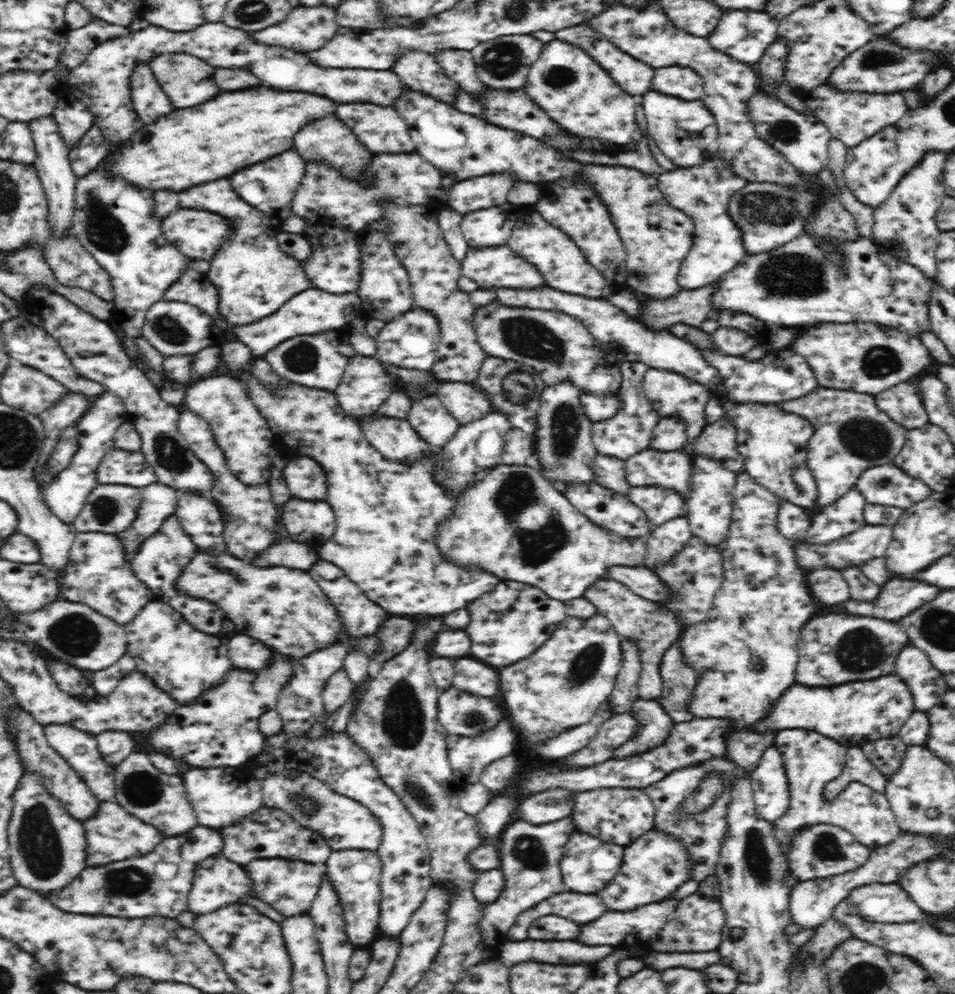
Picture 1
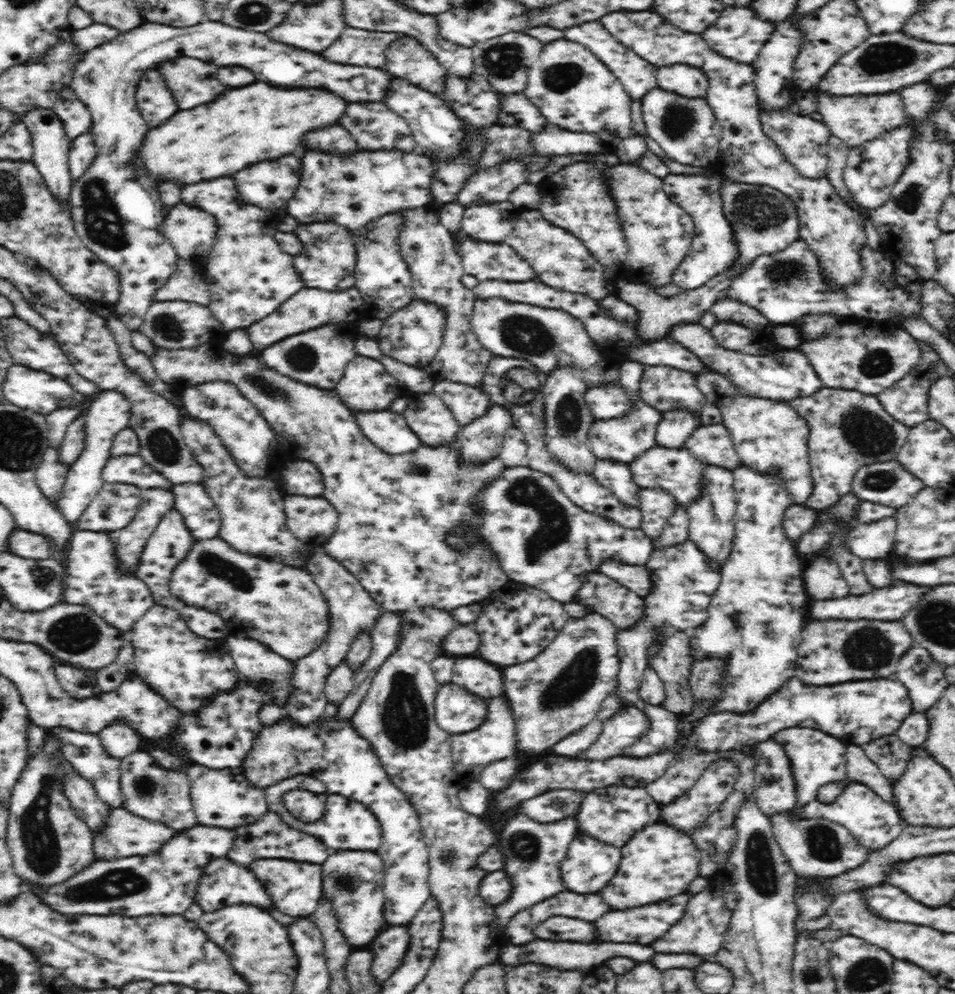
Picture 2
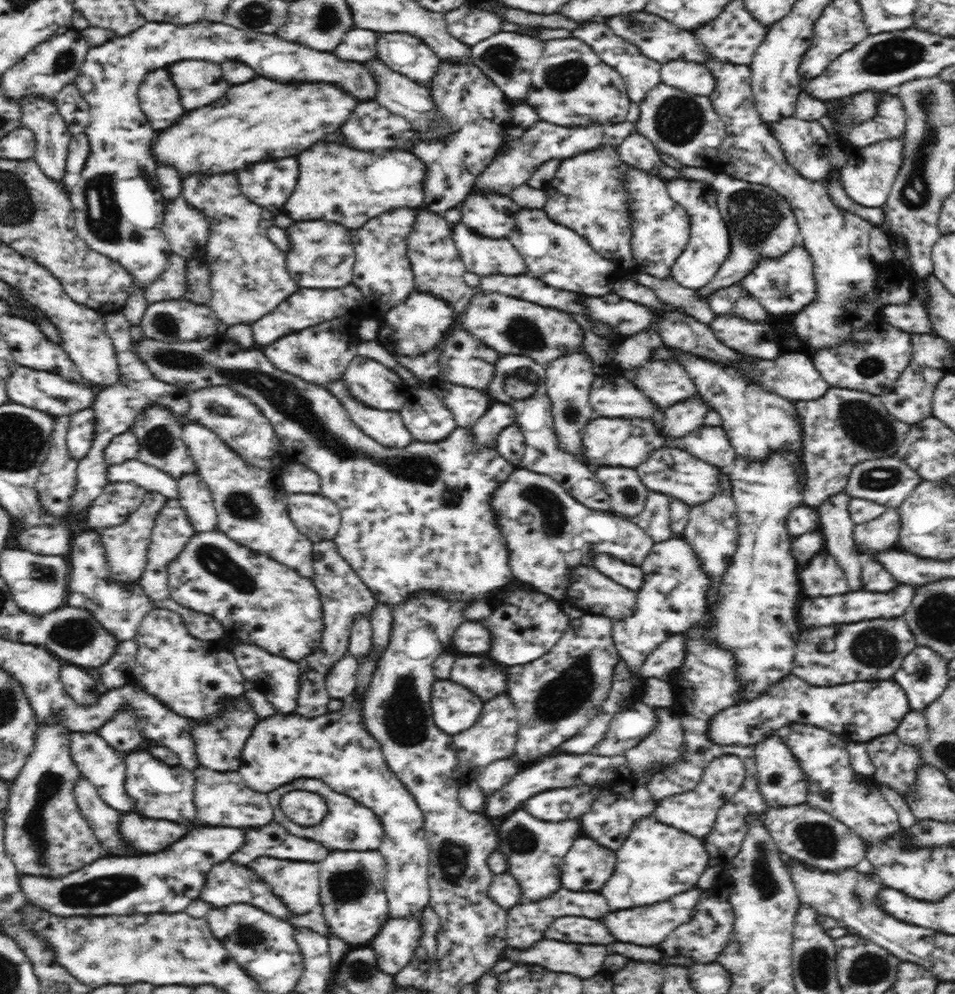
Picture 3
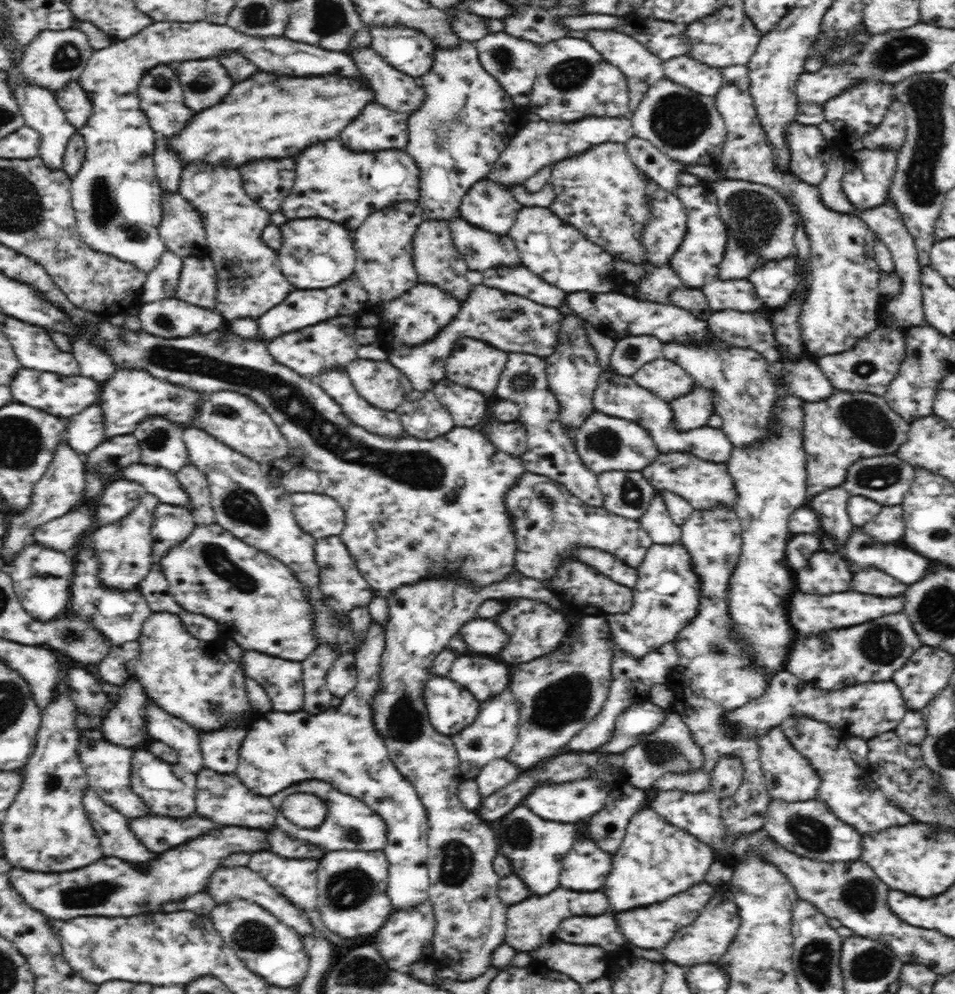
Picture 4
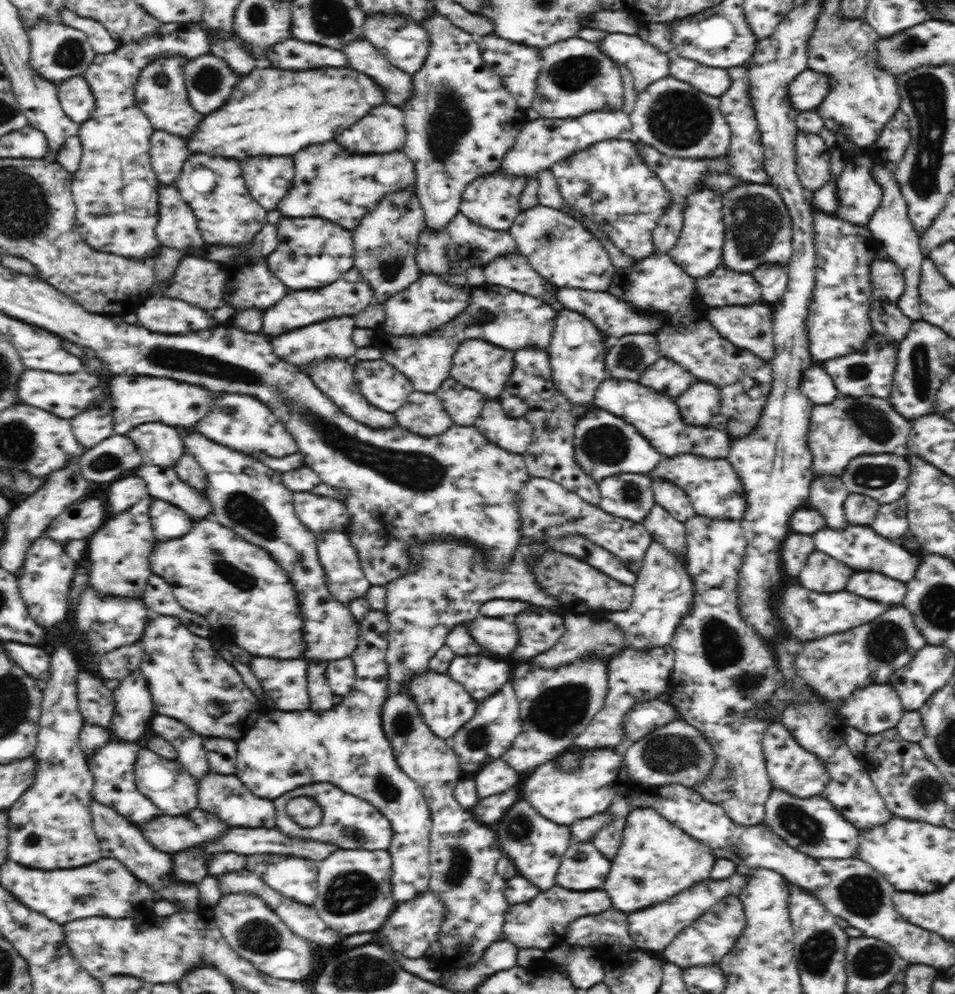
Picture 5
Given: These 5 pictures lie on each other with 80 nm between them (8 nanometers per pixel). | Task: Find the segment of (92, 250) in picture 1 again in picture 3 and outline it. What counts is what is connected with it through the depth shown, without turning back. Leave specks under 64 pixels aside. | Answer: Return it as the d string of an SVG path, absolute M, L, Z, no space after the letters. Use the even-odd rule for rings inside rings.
M206 19L190 25L147 22L126 36L118 35L103 45L91 47L73 82L82 98L85 98L89 104L91 112L90 124L84 130L90 145L90 156L80 172L80 179L68 190L68 193L74 207L77 236L92 250L110 258L132 275L132 281L136 286L130 288L128 300L120 310L131 326L141 325L144 312L149 305L145 291L158 277L163 276L173 256L170 243L164 238L160 229L164 220L165 204L160 194L158 178L156 178L156 164L150 156L154 130L150 128L150 123L142 112L137 92L148 72L179 62L179 60L207 60L216 64L222 64L226 60L242 61L244 64L250 64L258 76L264 76L282 84L330 82L362 101L374 101L376 88L378 88L374 74L363 64L342 62L332 54L324 54L324 52L310 50L306 46L284 42L272 34L246 32L223 22L210 22Z

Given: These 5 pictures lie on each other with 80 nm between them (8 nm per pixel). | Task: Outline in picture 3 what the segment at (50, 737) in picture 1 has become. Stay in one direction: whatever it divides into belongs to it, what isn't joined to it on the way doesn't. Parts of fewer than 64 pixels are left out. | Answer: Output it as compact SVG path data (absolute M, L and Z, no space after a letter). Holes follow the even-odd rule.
M72 731L72 734L70 734L70 757L76 763L76 767L78 767L78 771L82 773L82 776L96 787L102 801L118 812L136 814L134 799L125 791L125 756L128 755L128 753L120 753L112 749L96 733Z

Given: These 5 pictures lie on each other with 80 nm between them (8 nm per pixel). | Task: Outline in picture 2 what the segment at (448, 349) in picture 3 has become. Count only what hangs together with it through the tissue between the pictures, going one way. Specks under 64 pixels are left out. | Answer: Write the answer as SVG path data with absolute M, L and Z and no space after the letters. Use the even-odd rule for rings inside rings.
M430 207L402 209L401 216L405 218L405 223L397 241L402 259L412 274L414 299L434 303L447 317L442 346L429 365L429 372L436 380L456 381L463 385L480 387L488 362L494 354L488 352L487 348L482 348L470 328L476 297L473 290L466 289L460 280L460 276L465 273L460 268L461 256L455 249L450 231L439 221L438 212Z

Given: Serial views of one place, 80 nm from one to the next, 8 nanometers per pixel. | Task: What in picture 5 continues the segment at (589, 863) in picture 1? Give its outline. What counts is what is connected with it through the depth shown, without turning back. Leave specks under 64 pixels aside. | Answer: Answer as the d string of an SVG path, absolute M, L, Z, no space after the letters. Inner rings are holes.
M572 842L556 876L556 884L568 890L596 890L610 872L610 859L590 842Z

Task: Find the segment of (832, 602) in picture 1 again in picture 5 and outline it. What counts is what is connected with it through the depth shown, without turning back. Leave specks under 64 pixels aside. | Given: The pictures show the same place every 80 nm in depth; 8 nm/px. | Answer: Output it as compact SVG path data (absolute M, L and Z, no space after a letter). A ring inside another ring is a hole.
M812 552L806 566L798 574L798 582L814 592L834 592L834 590L846 590L848 578L852 576L852 570L834 558L828 558L822 552Z

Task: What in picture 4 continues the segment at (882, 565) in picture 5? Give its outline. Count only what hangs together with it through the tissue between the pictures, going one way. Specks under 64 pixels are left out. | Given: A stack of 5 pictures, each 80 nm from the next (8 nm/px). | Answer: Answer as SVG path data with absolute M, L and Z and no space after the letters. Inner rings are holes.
M861 527L855 528L856 530L853 530L853 534L850 536L850 540L848 540L848 544L844 548L836 548L834 542L830 540L830 536L821 532L819 535L824 536L822 538L821 550L826 552L842 552L842 556L848 558L848 560L852 560L852 562L856 562L858 568L876 567L878 570L888 572L890 576L894 576L896 580L900 580L900 582L904 582L908 586L914 584L914 582L918 582L918 580L922 580L922 576L926 574L926 570L930 570L932 561L930 561L929 557L922 556L900 543L894 544L874 541L874 539L870 538L870 535L862 533Z

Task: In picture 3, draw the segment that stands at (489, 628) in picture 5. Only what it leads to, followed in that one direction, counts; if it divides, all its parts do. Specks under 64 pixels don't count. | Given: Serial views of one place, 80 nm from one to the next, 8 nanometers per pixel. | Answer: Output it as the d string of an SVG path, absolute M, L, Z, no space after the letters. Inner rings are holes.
M464 622L458 626L451 638L449 650L458 654L458 652L468 652L468 654L480 654L491 647L490 632L478 624L478 622ZM490 644L490 646L488 646Z

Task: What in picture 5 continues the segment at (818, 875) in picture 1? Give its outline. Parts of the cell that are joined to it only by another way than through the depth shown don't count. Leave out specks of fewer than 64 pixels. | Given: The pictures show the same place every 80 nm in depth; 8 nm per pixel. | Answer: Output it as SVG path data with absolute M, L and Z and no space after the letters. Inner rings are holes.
M771 788L765 805L764 824L792 848L812 858L840 860L858 854L859 829L840 815L830 801L820 796L802 799Z

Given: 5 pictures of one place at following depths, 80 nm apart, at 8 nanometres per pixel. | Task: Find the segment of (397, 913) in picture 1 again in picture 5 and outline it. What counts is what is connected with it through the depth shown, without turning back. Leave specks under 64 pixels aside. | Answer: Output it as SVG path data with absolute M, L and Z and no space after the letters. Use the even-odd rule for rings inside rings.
M369 609L359 623L358 647L352 655L356 673L352 692L330 710L266 710L248 734L237 740L235 775L260 798L272 800L310 782L330 782L372 804L390 820L394 832L387 851L391 853L391 893L399 904L429 890L432 813L421 786L398 767L382 730L382 705L390 696L385 661L388 629L387 612Z

